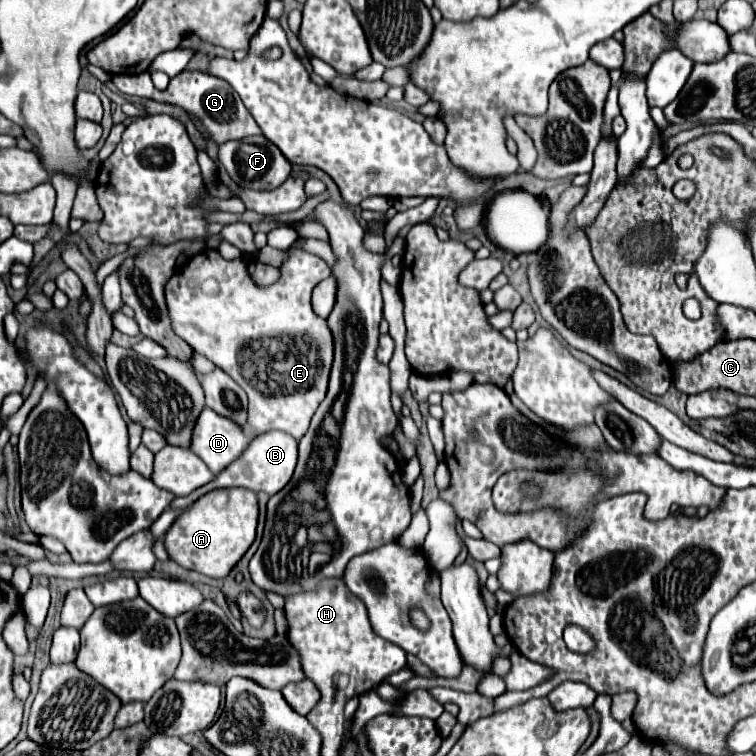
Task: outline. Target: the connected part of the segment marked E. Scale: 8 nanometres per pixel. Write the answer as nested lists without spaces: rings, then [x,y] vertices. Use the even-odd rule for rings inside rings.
[[[294,245],[288,259],[280,267],[280,279],[274,285],[260,287],[252,281],[248,259],[224,259],[216,249],[204,249],[194,255],[184,267],[176,269],[166,283],[166,303],[172,317],[172,327],[194,351],[208,357],[214,365],[224,369],[248,395],[248,425],[260,435],[268,431],[284,431],[300,439],[318,405],[326,397],[330,369],[334,361],[334,337],[326,319],[318,317],[312,309],[312,289],[328,279],[332,269],[314,253]]]

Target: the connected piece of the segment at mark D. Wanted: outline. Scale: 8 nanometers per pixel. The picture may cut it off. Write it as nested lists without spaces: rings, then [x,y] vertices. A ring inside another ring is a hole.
[[[206,407],[196,421],[190,449],[214,475],[218,475],[234,463],[248,445],[250,437],[240,425],[234,425],[228,417],[222,417]]]

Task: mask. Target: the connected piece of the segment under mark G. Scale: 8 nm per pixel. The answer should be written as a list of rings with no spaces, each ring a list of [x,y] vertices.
[[[144,71],[140,75],[112,75],[112,83],[116,85],[116,89],[120,89],[126,95],[146,97],[146,99],[154,99],[160,103],[172,103],[172,105],[182,107],[184,111],[194,113],[202,121],[202,125],[208,129],[208,133],[214,137],[216,143],[226,143],[230,139],[244,139],[244,137],[262,133],[260,127],[256,125],[254,117],[250,115],[250,111],[240,101],[238,93],[226,81],[222,81],[210,73],[182,71],[180,75],[170,79],[168,89],[164,89],[164,91],[154,87],[148,71]]]

